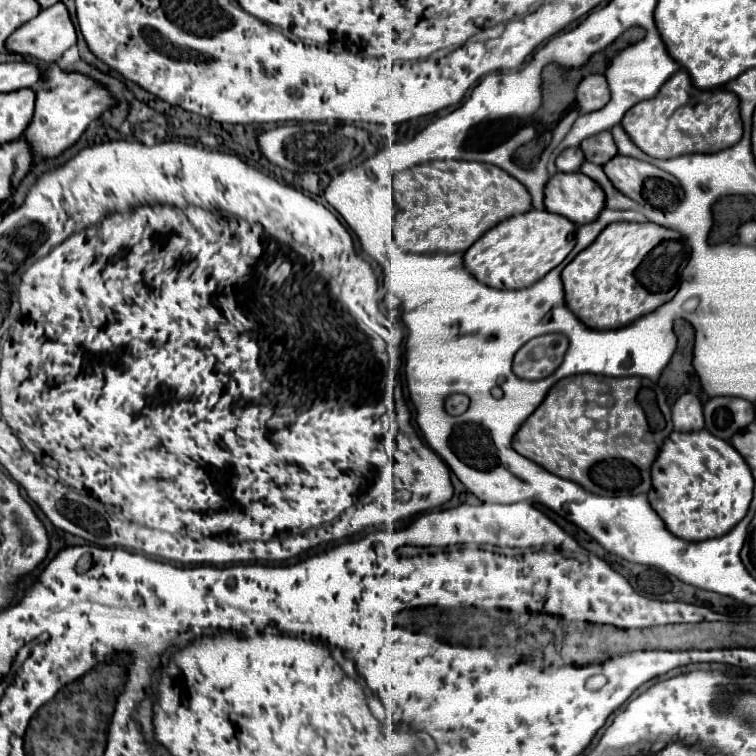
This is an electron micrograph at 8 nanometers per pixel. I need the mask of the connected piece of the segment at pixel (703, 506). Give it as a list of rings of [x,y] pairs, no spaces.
[[[707,430],[671,432],[653,462],[649,502],[665,526],[687,542],[701,542],[727,534],[739,524],[753,498],[753,476],[743,456]]]

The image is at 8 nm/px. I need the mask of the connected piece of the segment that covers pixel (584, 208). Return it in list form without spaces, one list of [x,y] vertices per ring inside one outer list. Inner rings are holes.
[[[581,172],[555,174],[545,186],[545,208],[575,224],[595,220],[605,208],[603,188]]]

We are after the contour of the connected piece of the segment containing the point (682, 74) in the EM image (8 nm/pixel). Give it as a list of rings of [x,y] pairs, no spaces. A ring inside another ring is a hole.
[[[683,68],[661,86],[655,98],[643,100],[635,104],[631,110],[627,110],[627,114],[621,120],[621,126],[625,128],[629,138],[651,158],[675,158],[683,154],[695,154],[695,152],[701,152],[701,154],[719,152],[737,144],[743,134],[741,116],[739,116],[739,98],[733,92],[723,90],[723,88],[715,88],[707,92],[695,88]]]

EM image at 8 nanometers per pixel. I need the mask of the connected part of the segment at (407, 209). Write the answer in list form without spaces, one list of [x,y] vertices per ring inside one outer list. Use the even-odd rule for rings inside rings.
[[[433,160],[427,164],[413,166],[409,170],[397,172],[393,176],[393,202],[395,202],[395,218],[393,218],[393,238],[407,252],[463,252],[467,250],[483,232],[487,232],[497,222],[531,210],[531,196],[519,180],[485,162],[467,162],[467,160]],[[401,190],[415,190],[415,198],[421,198],[419,204],[413,206],[413,198],[409,204],[399,204]],[[435,194],[441,194],[441,204],[445,206],[429,206],[439,200]]]

